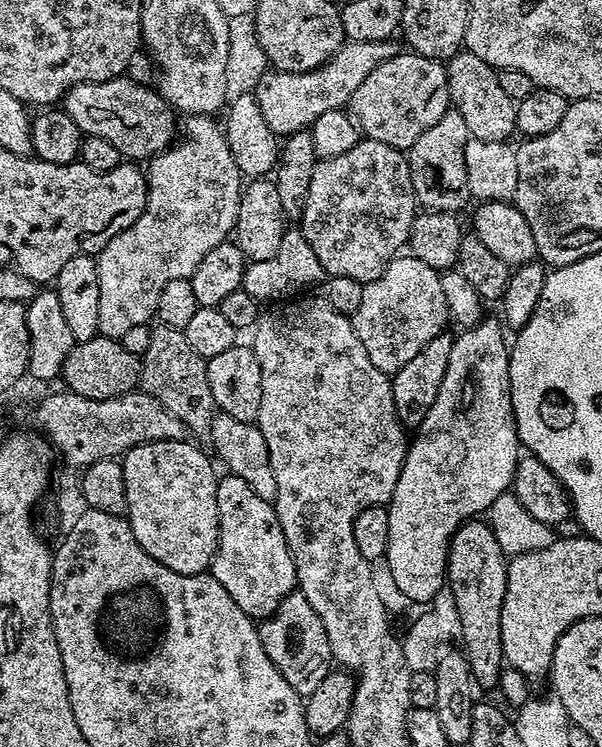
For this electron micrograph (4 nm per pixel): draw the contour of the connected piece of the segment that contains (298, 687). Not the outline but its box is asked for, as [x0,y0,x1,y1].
[258,590,334,698]

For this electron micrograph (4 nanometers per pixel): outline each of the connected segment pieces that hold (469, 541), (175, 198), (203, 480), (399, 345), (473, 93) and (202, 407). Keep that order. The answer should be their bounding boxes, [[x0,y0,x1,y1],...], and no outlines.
[[446,518,509,689],[96,116,242,341],[122,440,220,576],[350,254,450,374],[446,50,517,142],[139,326,218,441]]

